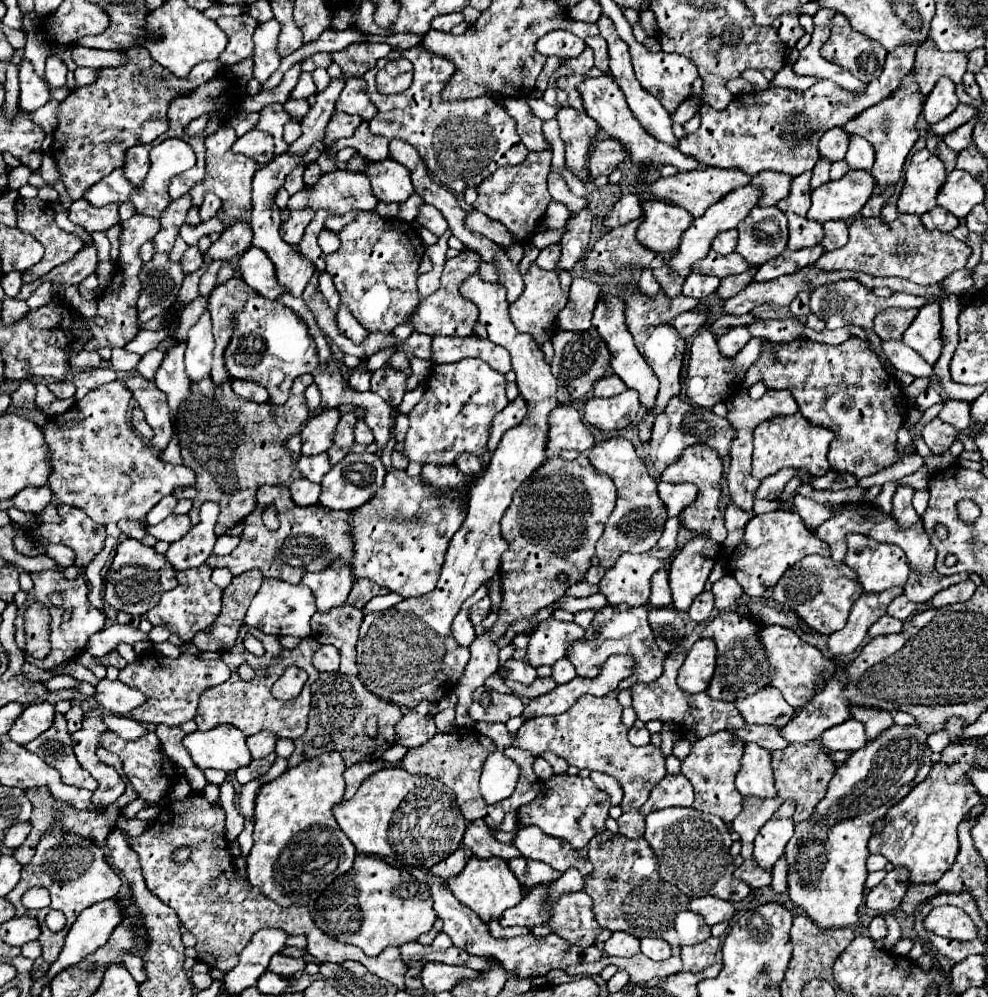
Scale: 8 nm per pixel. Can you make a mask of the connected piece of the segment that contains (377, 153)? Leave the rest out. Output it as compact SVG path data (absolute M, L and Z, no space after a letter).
M366 121L360 123L360 127L352 137L336 141L326 148L326 151L336 154L346 147L353 147L362 157L368 157L370 161L382 161L388 157L388 139L370 133Z

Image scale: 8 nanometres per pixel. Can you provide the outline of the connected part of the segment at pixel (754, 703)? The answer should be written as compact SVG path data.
M764 687L758 693L736 701L736 707L750 725L784 727L794 715L794 707L786 703L776 687Z

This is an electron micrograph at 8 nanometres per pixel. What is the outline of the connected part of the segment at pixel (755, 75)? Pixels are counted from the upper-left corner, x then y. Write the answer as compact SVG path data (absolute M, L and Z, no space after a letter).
M754 69L744 71L744 73L742 73L742 79L746 79L746 81L750 81L750 83L758 85L760 89L766 89L766 85L768 85L768 79L766 79L760 71L754 71Z

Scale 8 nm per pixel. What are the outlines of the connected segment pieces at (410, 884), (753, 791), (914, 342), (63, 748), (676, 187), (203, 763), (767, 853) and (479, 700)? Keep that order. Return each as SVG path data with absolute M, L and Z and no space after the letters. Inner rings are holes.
M358 855L354 867L336 877L322 897L318 897L312 917L326 935L334 937L336 941L356 945L366 955L376 957L390 945L398 947L408 941L416 941L418 935L430 931L436 921L436 911L424 883L378 857Z
M756 743L744 745L742 767L736 775L736 789L740 795L774 797L774 777L772 777L772 753Z
M932 303L920 309L918 317L906 329L902 341L912 347L926 363L934 365L942 353L942 319L940 305Z
M58 713L54 719L54 725L48 731L44 731L42 735L38 735L34 741L26 743L24 747L30 753L36 753L38 757L42 757L50 767L58 769L58 773L66 785L82 787L88 791L96 789L94 777L78 765L78 761L72 753L72 739L66 729L64 715Z
M704 167L704 169L694 169L690 173L678 173L678 175L672 175L672 177L662 177L658 181L654 181L650 187L652 187L652 193L654 197L658 199L664 199L668 203L674 203L678 207L684 207L688 209L694 217L702 217L704 211L720 201L724 195L728 195L730 191L738 189L738 187L744 187L750 183L750 175L746 175L742 169L716 169L716 167Z
M232 725L194 731L184 737L184 747L200 769L222 769L234 773L252 761L246 735Z
M784 801L776 813L766 821L766 825L758 831L754 839L754 857L760 867L774 867L774 863L780 859L784 853L786 843L794 835L794 823L792 823L792 813L796 805L794 801Z
M478 687L472 697L470 717L474 721L488 721L488 723L506 723L508 719L522 715L524 703L516 695L502 695L490 691L486 687Z

